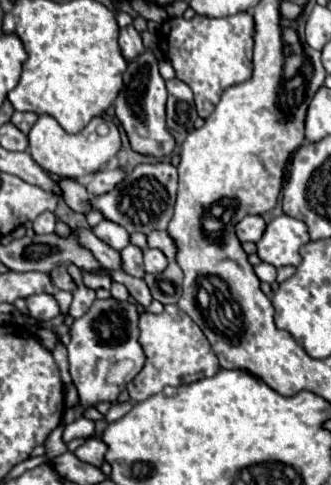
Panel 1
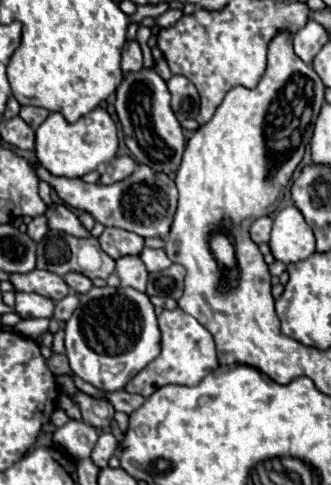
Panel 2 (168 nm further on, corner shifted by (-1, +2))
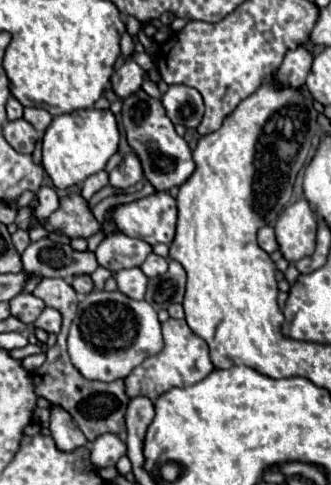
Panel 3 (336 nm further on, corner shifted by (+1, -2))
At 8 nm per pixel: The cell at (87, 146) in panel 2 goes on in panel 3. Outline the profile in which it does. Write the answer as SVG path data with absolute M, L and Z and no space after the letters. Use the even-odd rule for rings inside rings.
M82 109L74 111L74 115L58 115L42 137L42 167L58 189L82 185L86 177L104 169L108 159L118 151L118 143L120 133L110 109Z

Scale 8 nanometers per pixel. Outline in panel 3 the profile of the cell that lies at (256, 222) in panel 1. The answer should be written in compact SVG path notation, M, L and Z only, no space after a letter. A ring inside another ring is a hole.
M264 225L258 229L258 245L266 251L266 253L272 253L278 249L278 243L276 243L276 237L274 237L274 229L270 225Z

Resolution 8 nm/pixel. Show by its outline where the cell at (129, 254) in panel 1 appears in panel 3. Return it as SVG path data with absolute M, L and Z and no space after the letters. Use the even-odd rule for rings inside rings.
M132 267L132 269L122 269L118 271L116 275L116 281L118 281L118 289L128 295L130 299L144 299L144 293L146 293L146 275L138 269L138 267Z

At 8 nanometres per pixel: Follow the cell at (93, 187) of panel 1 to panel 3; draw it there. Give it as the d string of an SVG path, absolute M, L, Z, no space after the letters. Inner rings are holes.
M126 155L124 159L122 159L122 163L110 173L110 185L114 185L114 187L132 187L132 185L136 185L138 181L142 181L142 167L140 167L140 163L138 163L138 159L136 159L136 155Z

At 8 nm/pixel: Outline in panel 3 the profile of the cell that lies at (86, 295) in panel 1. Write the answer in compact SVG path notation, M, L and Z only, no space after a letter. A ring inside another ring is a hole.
M46 307L42 311L42 315L36 319L34 323L36 327L48 331L48 333L60 333L60 325L62 325L62 315L58 309L52 309L52 307Z

